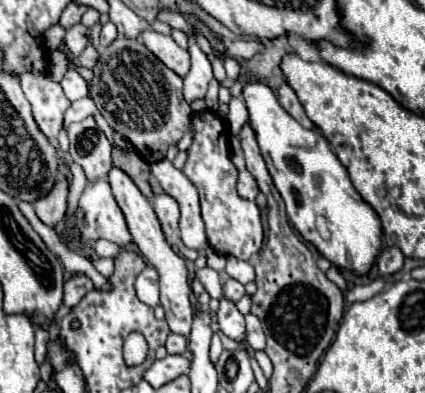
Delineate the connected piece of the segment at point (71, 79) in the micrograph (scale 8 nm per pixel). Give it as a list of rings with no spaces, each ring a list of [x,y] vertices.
[[[68,70],[68,72],[66,72],[66,76],[64,76],[64,80],[60,82],[60,86],[62,86],[62,90],[64,90],[64,94],[66,94],[66,98],[68,98],[70,102],[76,102],[76,100],[80,100],[80,98],[84,98],[84,96],[88,94],[88,84],[86,84],[84,78],[82,78],[78,72],[74,72],[74,70]]]

